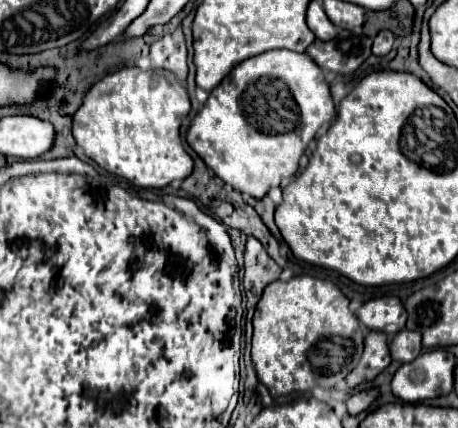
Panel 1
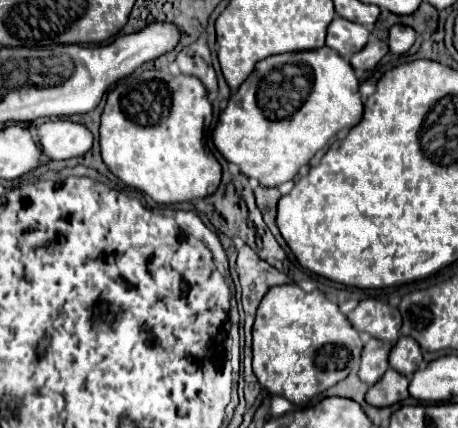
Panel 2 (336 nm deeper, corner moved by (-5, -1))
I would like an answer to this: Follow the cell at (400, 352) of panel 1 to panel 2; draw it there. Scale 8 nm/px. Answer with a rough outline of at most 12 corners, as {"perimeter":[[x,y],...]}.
{"perimeter":[[402,336],[390,350],[390,366],[408,376],[422,364],[416,340]]}

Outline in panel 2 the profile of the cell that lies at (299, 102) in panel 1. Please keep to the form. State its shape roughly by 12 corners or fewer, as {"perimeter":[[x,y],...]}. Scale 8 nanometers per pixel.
{"perimeter":[[332,48],[268,56],[230,96],[218,152],[264,188],[362,118]]}

